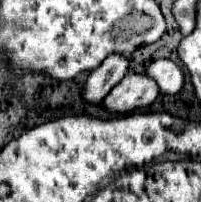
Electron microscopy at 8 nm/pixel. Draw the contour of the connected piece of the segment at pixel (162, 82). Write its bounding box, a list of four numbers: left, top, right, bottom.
[147,59,183,95]

